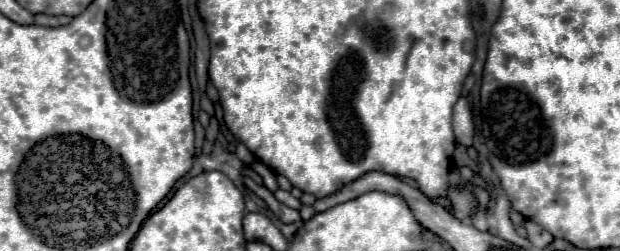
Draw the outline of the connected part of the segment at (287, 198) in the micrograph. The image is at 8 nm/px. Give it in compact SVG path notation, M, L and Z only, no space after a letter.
M277 190L275 192L275 198L279 200L279 202L283 202L285 206L291 206L293 210L299 210L301 208L301 202L291 194L291 192L285 192L285 190Z

